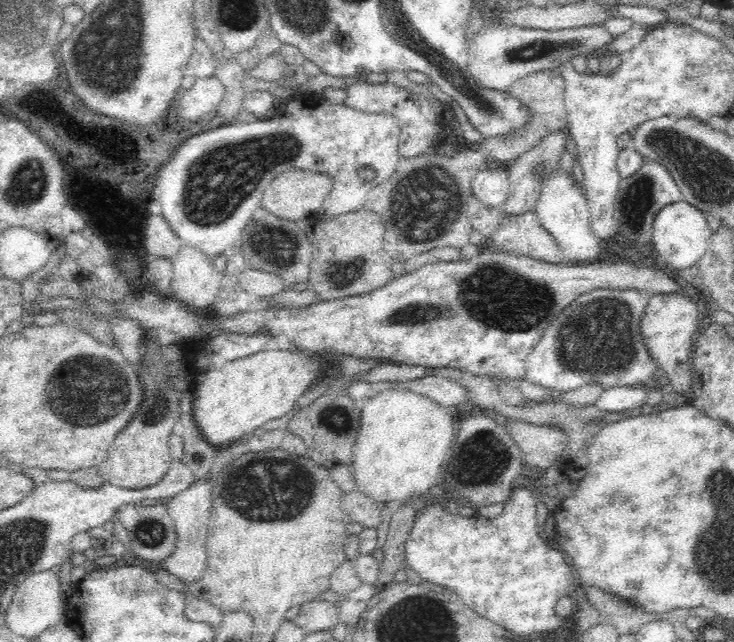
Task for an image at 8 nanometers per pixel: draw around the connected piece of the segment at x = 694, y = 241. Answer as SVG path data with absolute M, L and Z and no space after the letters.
M683 200L666 206L658 212L653 223L652 246L673 272L681 268L697 266L700 258L711 244L712 230L706 222L706 215Z

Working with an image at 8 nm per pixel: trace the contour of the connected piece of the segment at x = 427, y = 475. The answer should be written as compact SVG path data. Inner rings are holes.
M406 389L383 390L376 396L370 397L368 400L363 401L361 407L360 430L358 430L358 436L356 436L356 442L354 442L352 454L352 469L355 475L354 480L357 490L361 494L364 494L364 496L366 496L372 502L374 502L378 508L382 507L384 504L393 508L400 505L415 504L417 501L423 499L426 494L432 494L432 492L436 492L436 486L432 486L432 484L434 484L434 480L438 478L438 474L443 474L443 470L440 472L440 468L442 468L442 466L445 467L450 457L455 440L457 421L458 420L456 418L455 410L452 408L449 409L447 407L440 406L437 402L424 397L424 395L414 393Z

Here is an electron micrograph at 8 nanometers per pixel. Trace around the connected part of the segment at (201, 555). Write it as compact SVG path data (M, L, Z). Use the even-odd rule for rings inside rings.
M206 474L202 478L195 480L194 484L171 497L165 504L168 515L174 521L176 527L176 546L174 552L168 558L165 558L164 568L182 580L182 582L194 582L198 578L202 578L204 570L208 568L208 555L206 554L206 542L208 534L209 514L212 504L213 483L211 474Z

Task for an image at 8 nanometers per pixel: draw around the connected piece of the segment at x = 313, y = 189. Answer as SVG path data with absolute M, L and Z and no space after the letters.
M296 168L292 170L287 170L282 174L279 174L277 178L267 186L264 192L264 202L262 206L272 212L276 217L282 218L284 220L299 220L302 224L302 219L305 220L306 216L318 212L318 208L322 206L324 198L328 196L328 192L332 190L334 179L329 174L320 174L319 172L310 172L309 170L302 170L301 168Z

